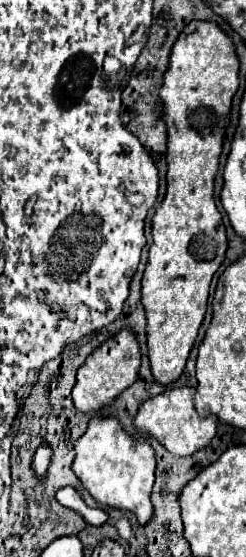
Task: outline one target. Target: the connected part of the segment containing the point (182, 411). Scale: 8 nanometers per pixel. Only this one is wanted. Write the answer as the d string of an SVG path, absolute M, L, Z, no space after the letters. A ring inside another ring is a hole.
M175 387L161 395L147 399L137 411L137 417L135 417L137 429L155 437L169 453L179 455L179 457L193 455L193 453L205 449L217 433L219 419L215 415L201 417L193 407L193 395L195 395L193 387Z

